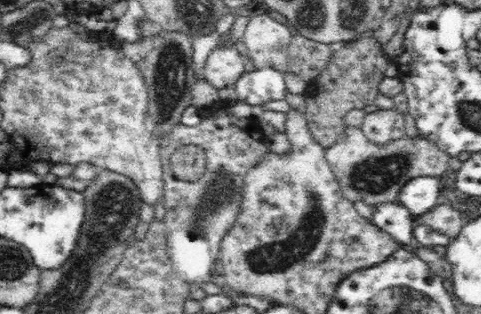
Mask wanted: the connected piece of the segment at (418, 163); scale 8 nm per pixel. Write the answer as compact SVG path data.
M346 126L337 141L326 148L324 157L333 169L344 198L376 206L383 202L398 202L402 187L415 177L441 176L447 171L450 155L421 135L416 138L405 135L379 145L372 142L360 126Z

